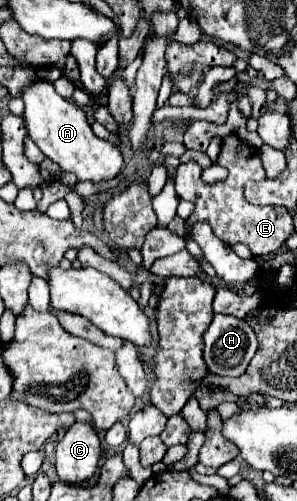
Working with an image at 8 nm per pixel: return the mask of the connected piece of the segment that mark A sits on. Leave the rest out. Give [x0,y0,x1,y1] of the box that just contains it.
[22,80,122,184]

